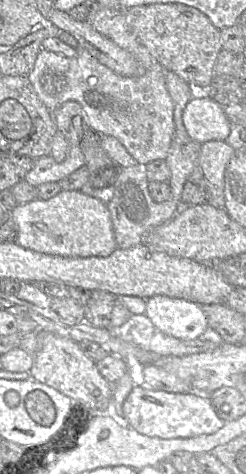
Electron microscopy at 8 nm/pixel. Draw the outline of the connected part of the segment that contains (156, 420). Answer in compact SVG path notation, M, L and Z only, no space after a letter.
M137 374L137 385L123 403L123 422L141 434L162 439L213 434L227 422L217 415L209 395L195 390L188 393L152 390L138 381Z

